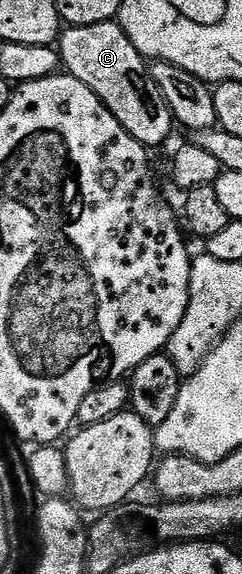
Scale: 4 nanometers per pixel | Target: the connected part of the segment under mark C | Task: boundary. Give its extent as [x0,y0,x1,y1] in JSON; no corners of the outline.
[59,22,175,147]

